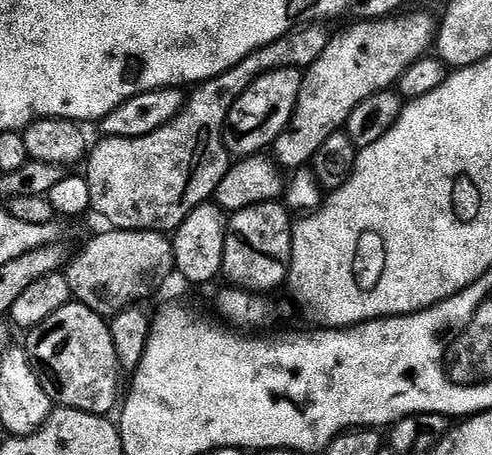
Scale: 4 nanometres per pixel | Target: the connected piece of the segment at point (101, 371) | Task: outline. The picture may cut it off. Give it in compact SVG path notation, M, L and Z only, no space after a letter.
M69 301L53 316L26 331L25 351L33 372L56 407L68 406L90 414L110 415L121 398L121 367L113 344L111 327L104 315Z

